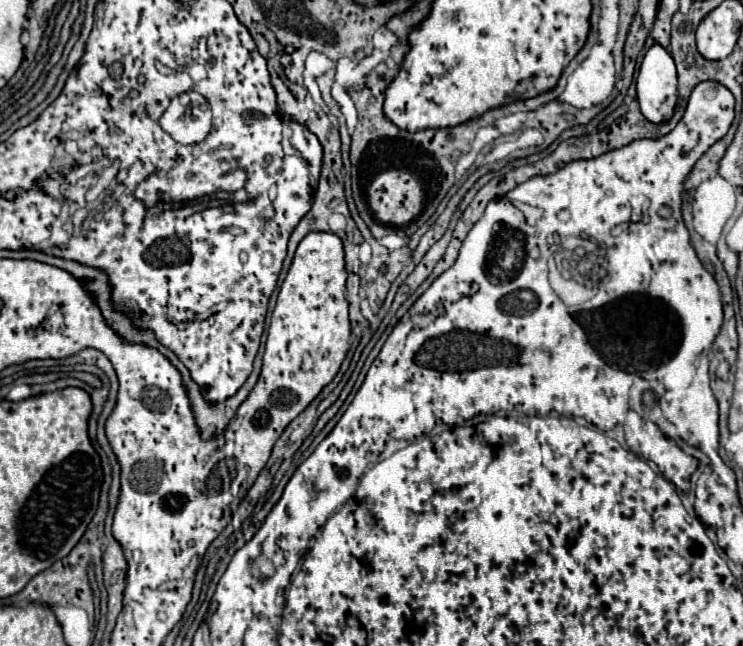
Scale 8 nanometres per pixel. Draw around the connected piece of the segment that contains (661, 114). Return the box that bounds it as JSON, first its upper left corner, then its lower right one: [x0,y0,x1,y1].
[635,44,677,124]

